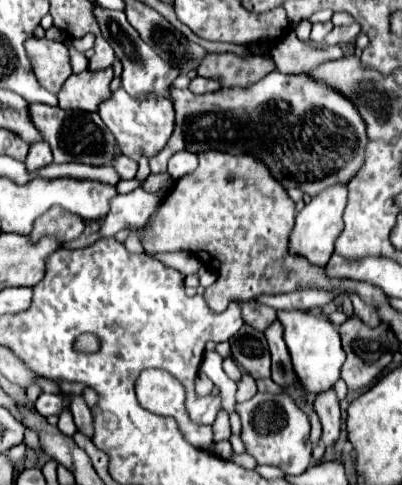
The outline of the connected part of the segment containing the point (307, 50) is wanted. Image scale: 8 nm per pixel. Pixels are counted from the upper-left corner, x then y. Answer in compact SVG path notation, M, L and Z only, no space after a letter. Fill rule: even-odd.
M289 32L289 36L285 36L285 40L281 40L281 44L275 44L269 52L273 56L277 70L283 74L303 74L311 66L345 56L341 46L313 48L313 46L301 42L295 36L295 32Z

